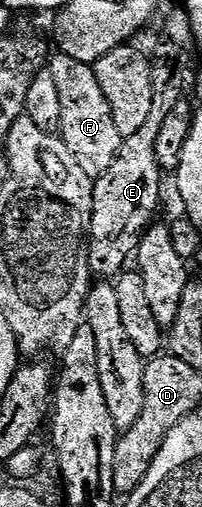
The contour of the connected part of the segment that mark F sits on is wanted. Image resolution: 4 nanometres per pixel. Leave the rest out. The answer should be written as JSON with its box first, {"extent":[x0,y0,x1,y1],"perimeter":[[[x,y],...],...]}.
{"extent":[48,53,124,180],"perimeter":[[[61,53],[49,60],[48,70],[52,73],[52,81],[56,81],[56,93],[60,93],[60,137],[68,145],[72,157],[76,157],[76,165],[84,169],[92,180],[98,179],[116,161],[118,151],[122,147],[124,136],[116,129],[116,121],[112,121],[112,109],[108,105],[108,97],[104,97],[104,89],[100,89],[100,81],[96,81],[96,73],[91,64],[84,61],[72,61],[72,57]]]}

